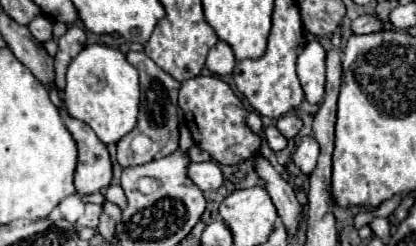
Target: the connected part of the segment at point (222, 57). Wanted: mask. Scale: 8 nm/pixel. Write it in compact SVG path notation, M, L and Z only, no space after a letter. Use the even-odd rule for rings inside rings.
M217 41L217 45L209 49L205 67L213 75L229 75L233 71L233 67L235 67L235 57L233 57L231 47L227 43L223 43L223 41Z

